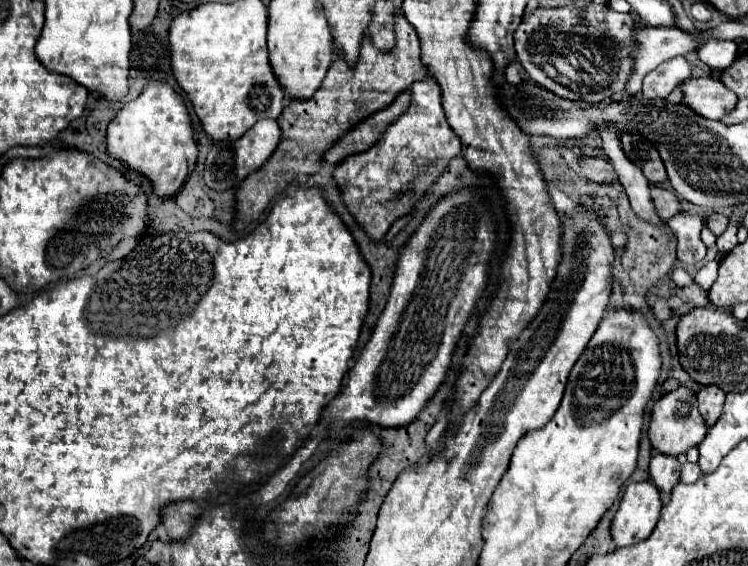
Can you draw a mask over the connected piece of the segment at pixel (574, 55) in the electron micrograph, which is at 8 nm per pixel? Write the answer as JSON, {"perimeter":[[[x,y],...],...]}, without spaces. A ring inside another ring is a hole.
{"perimeter":[[[573,1],[563,7],[537,7],[527,11],[515,31],[515,51],[519,63],[537,85],[573,101],[601,103],[621,93],[623,85],[627,85],[627,77],[631,77],[631,33],[635,33],[635,25],[629,13],[617,13],[609,5],[597,5],[593,1]],[[557,57],[561,57],[561,65],[569,63],[571,77],[559,73]]]}

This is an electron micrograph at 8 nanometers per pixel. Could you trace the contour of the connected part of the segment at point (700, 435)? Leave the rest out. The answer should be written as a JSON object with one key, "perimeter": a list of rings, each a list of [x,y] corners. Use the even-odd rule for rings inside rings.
{"perimeter":[[[679,387],[675,391],[665,393],[651,409],[651,423],[649,423],[649,439],[651,445],[667,455],[679,455],[697,447],[707,435],[707,425],[697,409],[697,397],[689,387]]]}

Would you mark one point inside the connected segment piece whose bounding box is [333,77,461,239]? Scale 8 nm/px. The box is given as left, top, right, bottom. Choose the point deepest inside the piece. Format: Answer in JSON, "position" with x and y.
{"position":[415,149]}

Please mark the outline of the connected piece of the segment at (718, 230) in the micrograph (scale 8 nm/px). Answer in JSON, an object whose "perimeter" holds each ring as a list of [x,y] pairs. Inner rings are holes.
{"perimeter":[[[713,213],[713,215],[709,215],[709,219],[707,219],[707,227],[711,229],[711,233],[713,233],[715,237],[719,237],[719,235],[725,233],[727,223],[729,223],[729,219],[727,219],[725,215],[721,215],[721,213]]]}

